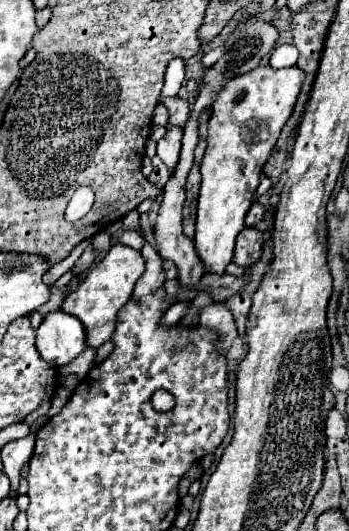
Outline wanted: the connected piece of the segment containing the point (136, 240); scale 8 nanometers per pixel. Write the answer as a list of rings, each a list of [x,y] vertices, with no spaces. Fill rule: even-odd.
[[[121,230],[121,232],[117,232],[117,234],[119,234],[119,242],[121,242],[121,244],[127,244],[127,246],[131,246],[131,248],[141,250],[141,246],[143,246],[141,234],[137,234],[137,232],[127,232],[127,230]]]

